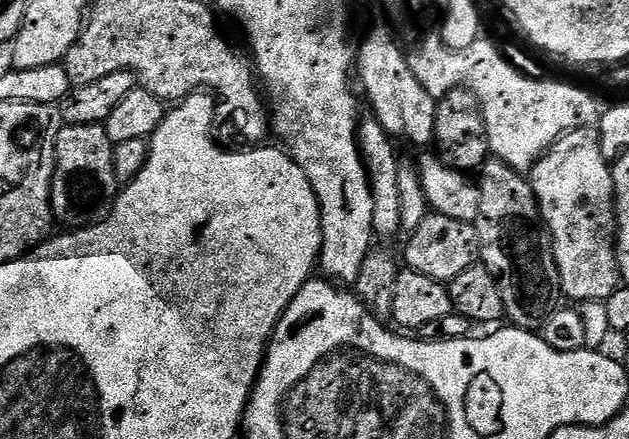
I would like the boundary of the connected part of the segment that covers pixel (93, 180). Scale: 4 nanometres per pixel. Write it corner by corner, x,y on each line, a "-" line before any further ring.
67,124
58,130
54,147
54,181
50,187
50,210
55,221
58,220
70,230
86,228
105,220
110,214
114,199
118,196
120,185
116,178
114,165
114,143
108,138
105,124
88,124
76,126

